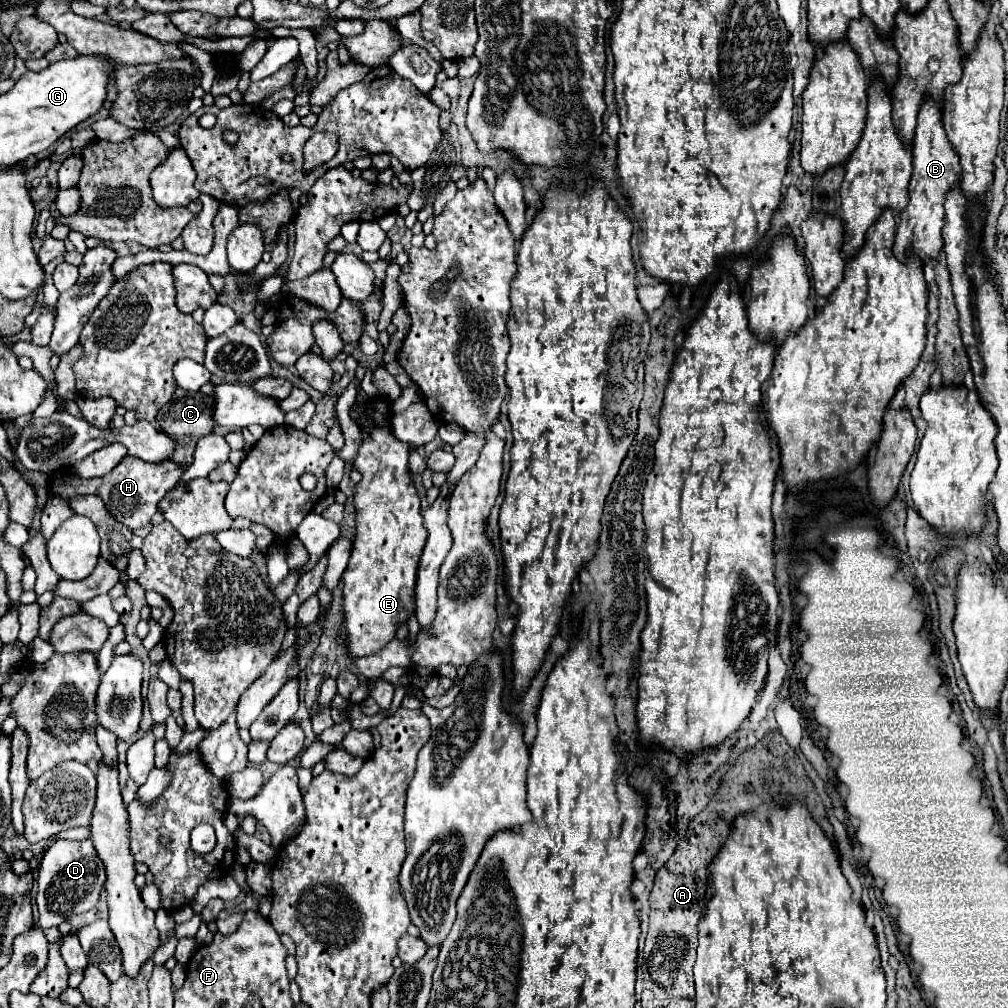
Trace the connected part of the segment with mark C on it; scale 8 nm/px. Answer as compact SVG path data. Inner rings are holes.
M177 388L175 398L159 410L159 422L163 426L163 432L177 440L177 450L173 452L171 460L189 468L197 440L205 434L211 434L213 428L217 426L213 422L213 396L203 394L203 392L187 392L187 390Z

